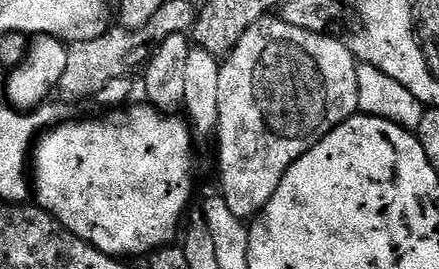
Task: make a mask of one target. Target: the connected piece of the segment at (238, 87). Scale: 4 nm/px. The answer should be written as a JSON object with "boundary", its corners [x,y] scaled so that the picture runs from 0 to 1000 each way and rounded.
{"boundary":[[[606,67],[581,82],[528,201],[510,212],[499,275],[499,454],[494,520],[494,639],[503,651],[499,721],[535,810],[574,822],[636,706],[636,677],[654,632],[699,558],[763,483],[784,446],[818,416],[818,227],[784,145],[765,149],[759,126],[681,112],[654,97],[636,67]]]}

